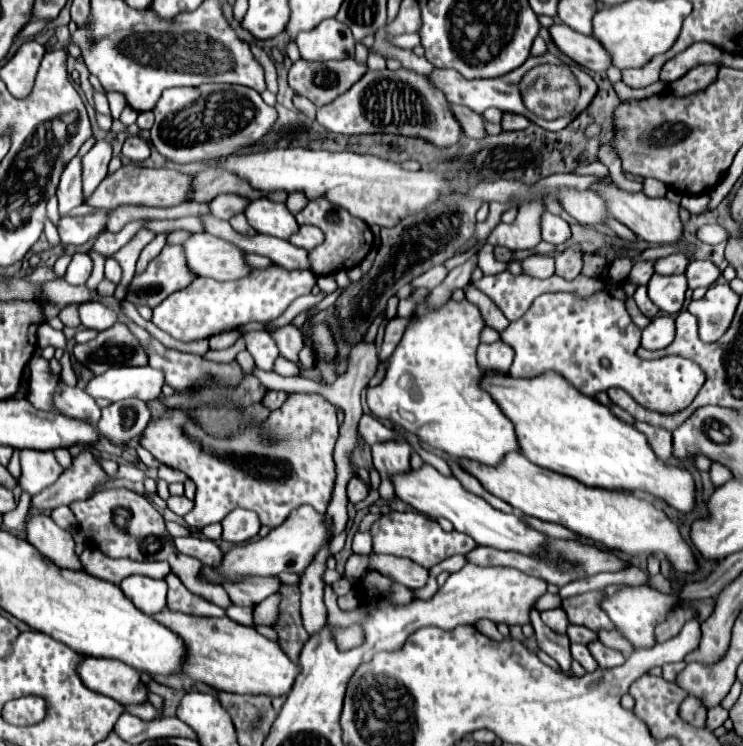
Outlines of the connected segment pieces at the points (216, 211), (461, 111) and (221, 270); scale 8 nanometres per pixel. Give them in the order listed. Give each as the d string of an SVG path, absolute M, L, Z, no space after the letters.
M220 194L210 202L210 214L220 220L230 220L244 210L244 204L248 204L248 200L240 200L240 196Z
M452 106L452 108L456 108L456 118L460 120L460 124L462 124L462 132L464 132L468 138L482 140L482 138L486 136L482 114L472 112L470 108L460 108L460 106Z
M206 232L192 234L182 244L182 248L184 248L186 264L194 276L210 276L214 280L236 280L236 278L250 272L250 268L244 262L244 254L234 244L228 244L224 240L216 240L216 236L208 236Z

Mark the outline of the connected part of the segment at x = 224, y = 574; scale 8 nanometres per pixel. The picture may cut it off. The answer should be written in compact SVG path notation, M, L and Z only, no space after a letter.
M308 506L296 508L296 512L292 512L292 518L270 530L266 538L246 542L242 546L232 546L214 568L202 566L202 578L212 584L224 586L226 582L240 582L248 576L278 576L282 572L300 574L304 572L304 568L308 568L308 560L312 560L316 548L320 548L324 540L328 540L328 528L324 528L324 514L318 514Z

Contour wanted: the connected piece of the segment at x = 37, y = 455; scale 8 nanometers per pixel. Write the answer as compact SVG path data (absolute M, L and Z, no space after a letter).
M22 450L20 452L20 462L22 462L22 476L20 476L20 486L24 492L30 496L42 492L50 484L54 484L60 474L64 472L60 464L56 464L56 458L52 452L32 452L32 450Z

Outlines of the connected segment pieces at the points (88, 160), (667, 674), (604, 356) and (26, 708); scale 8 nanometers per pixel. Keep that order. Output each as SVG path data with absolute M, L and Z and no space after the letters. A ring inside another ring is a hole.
M98 140L92 150L82 158L84 164L84 196L90 196L94 188L108 174L108 162L112 158L112 144L108 140Z
M686 662L664 664L664 666L662 666L662 678L664 678L666 682L676 682L676 678L678 678L678 674L684 670L684 666L686 666Z
M568 292L542 294L534 300L532 308L500 332L500 336L516 352L510 376L536 378L552 370L562 374L574 388L590 398L618 386L646 408L676 412L694 400L706 380L704 370L684 356L653 360L638 358L636 350L640 346L640 330L632 324L624 302L612 296L576 300L576 296L568 296ZM602 360L608 360L608 366L604 366Z
M24 696L18 700L10 700L4 706L4 720L16 726L28 726L38 724L46 718L48 702L40 696Z

